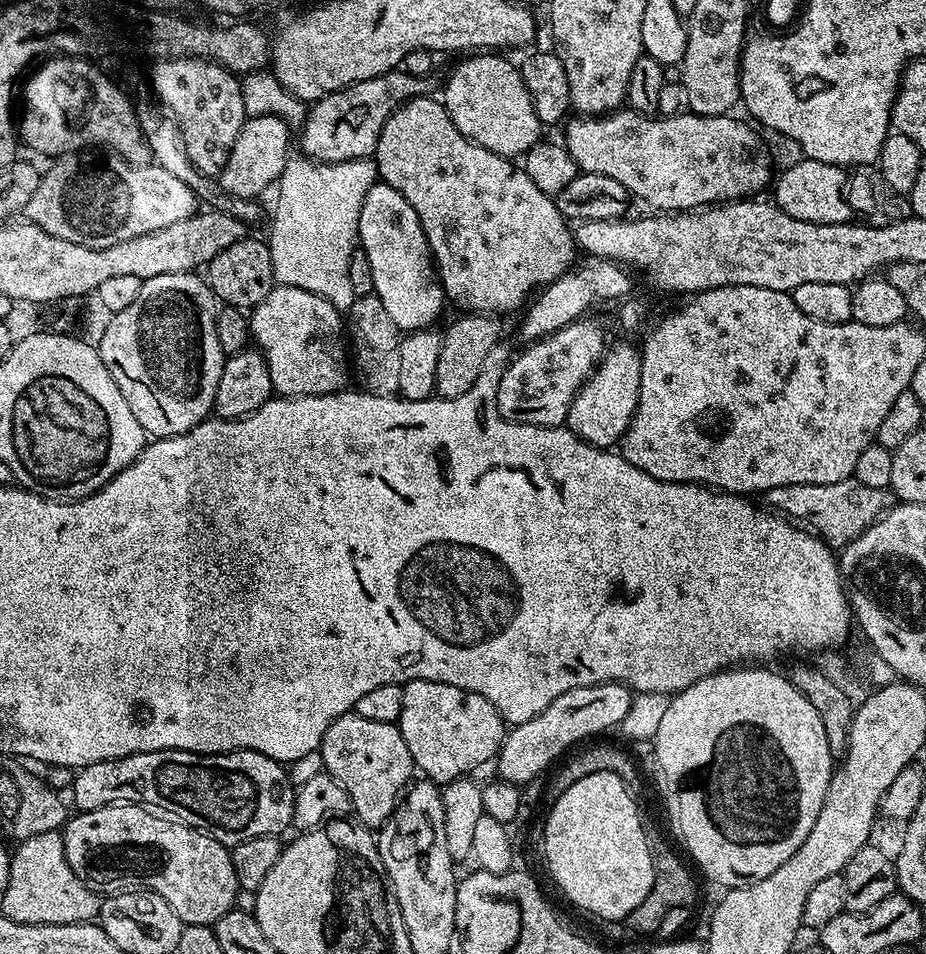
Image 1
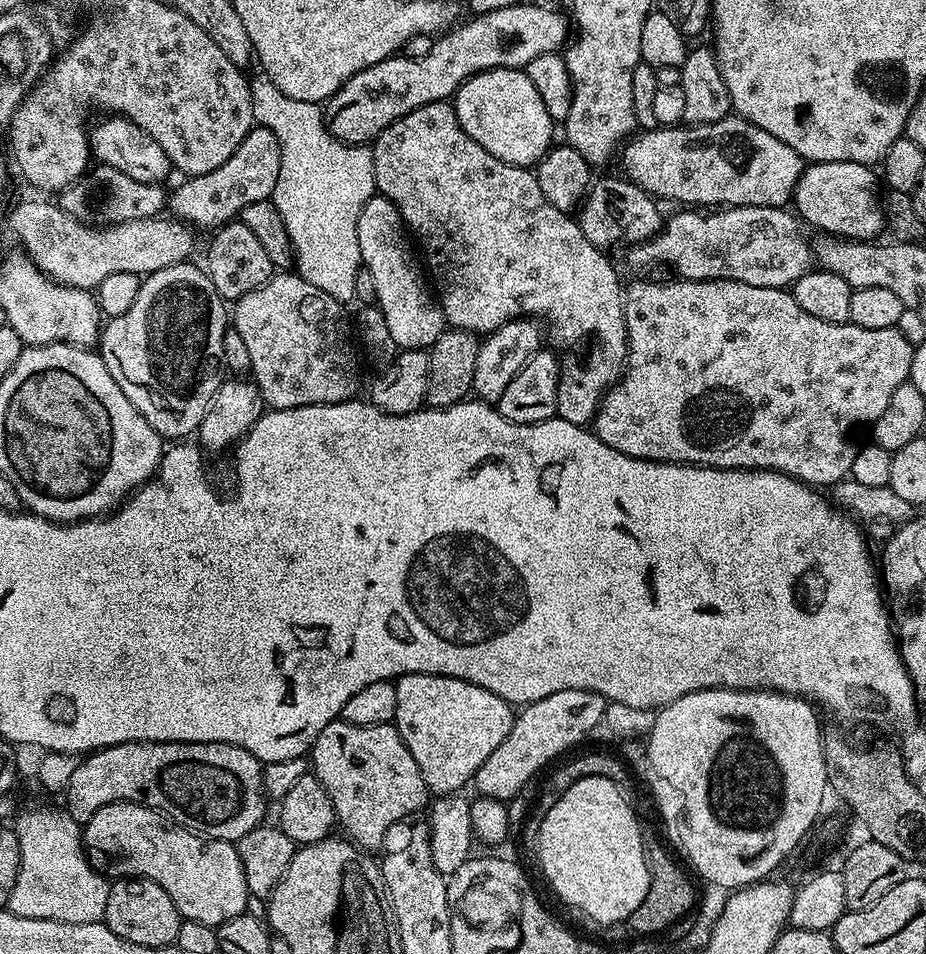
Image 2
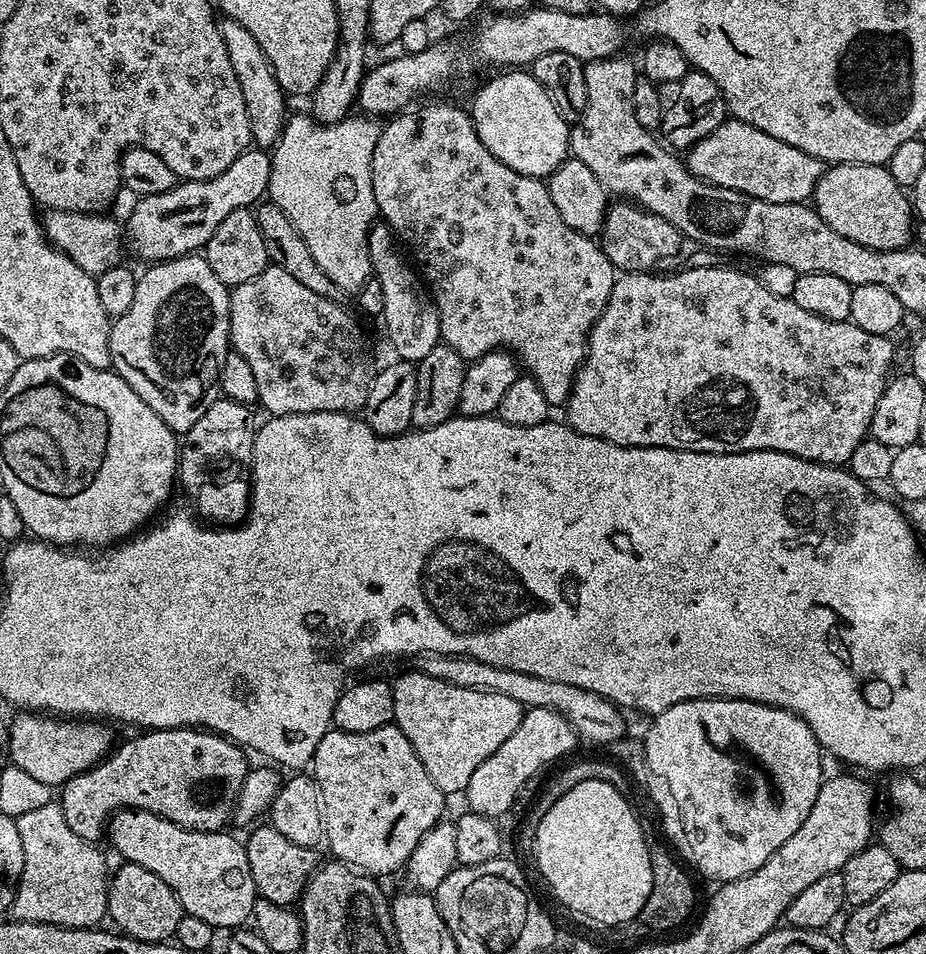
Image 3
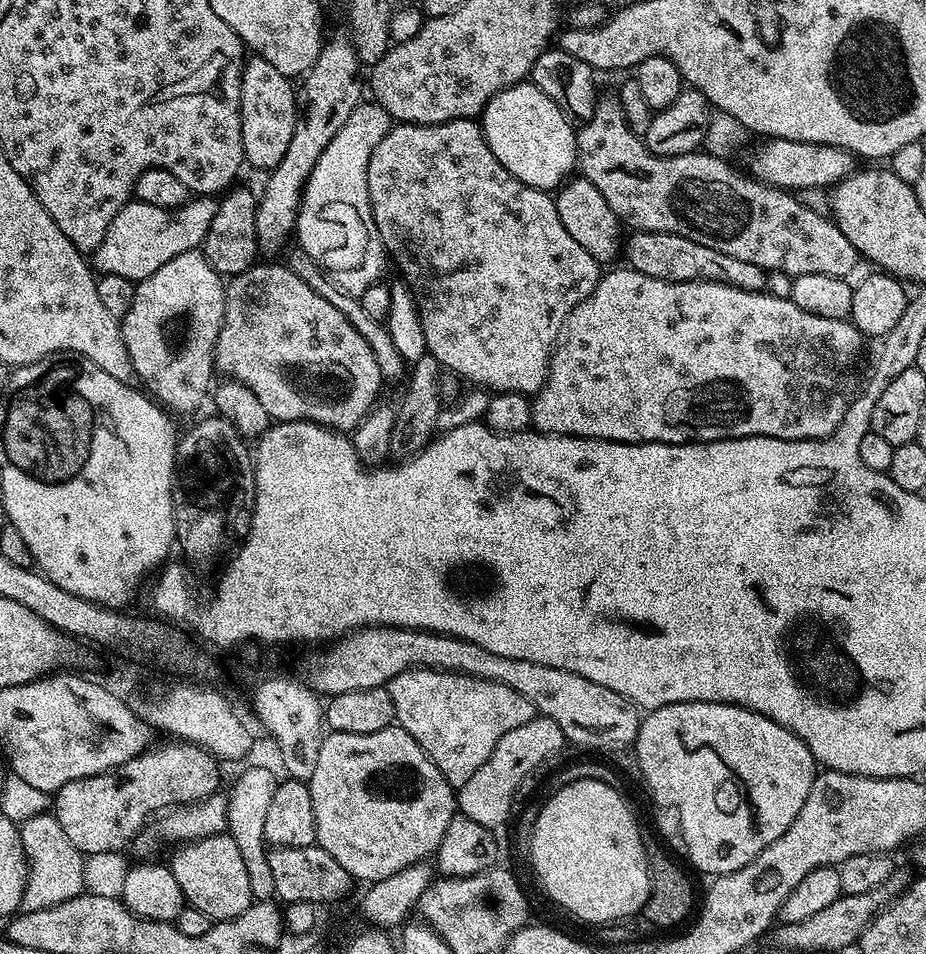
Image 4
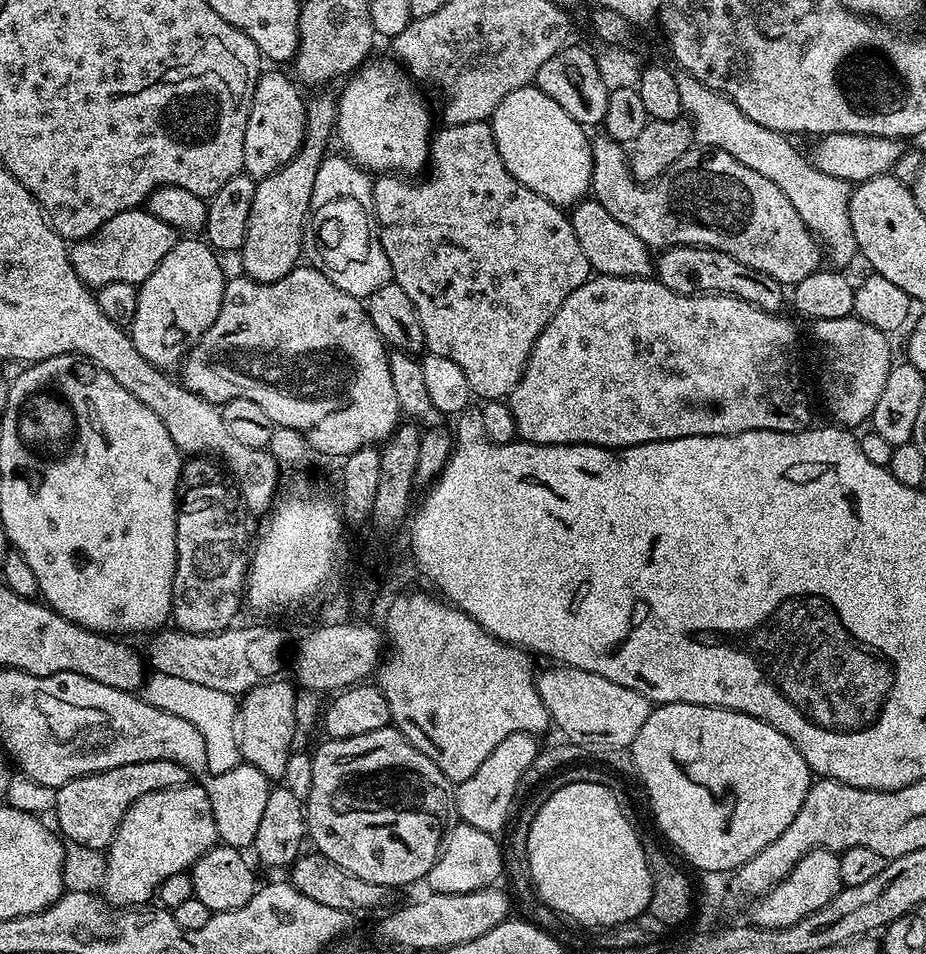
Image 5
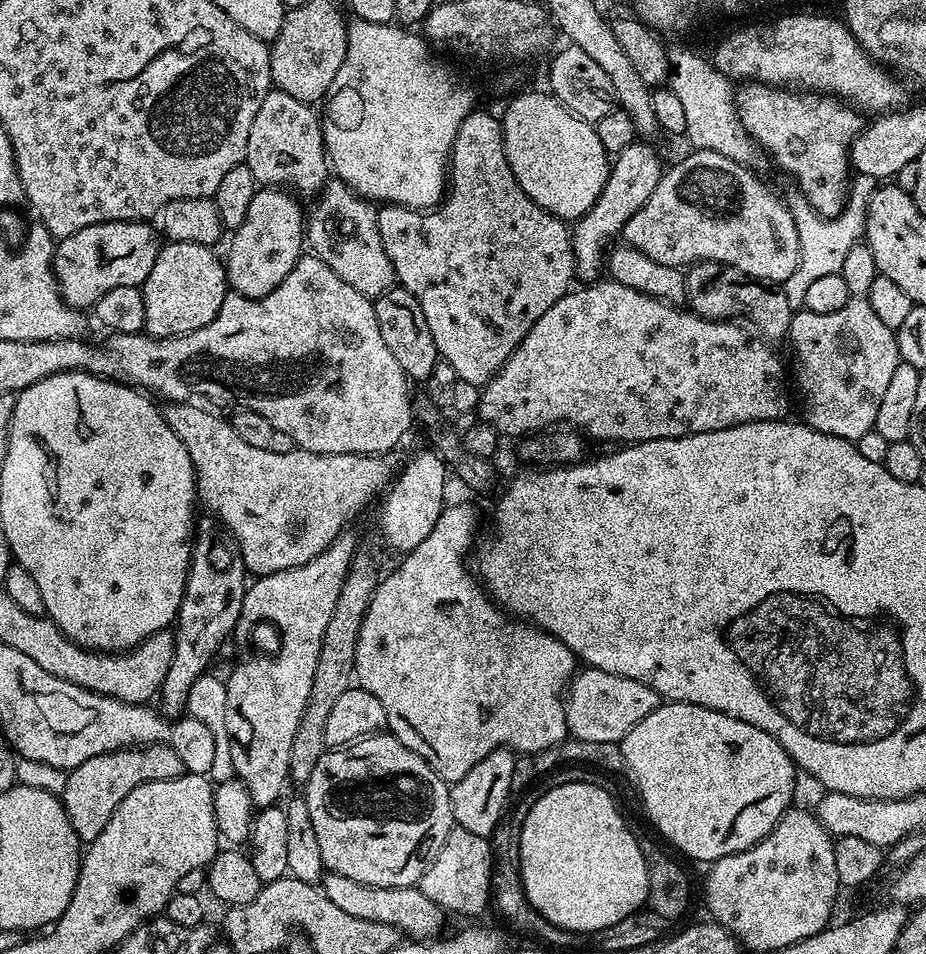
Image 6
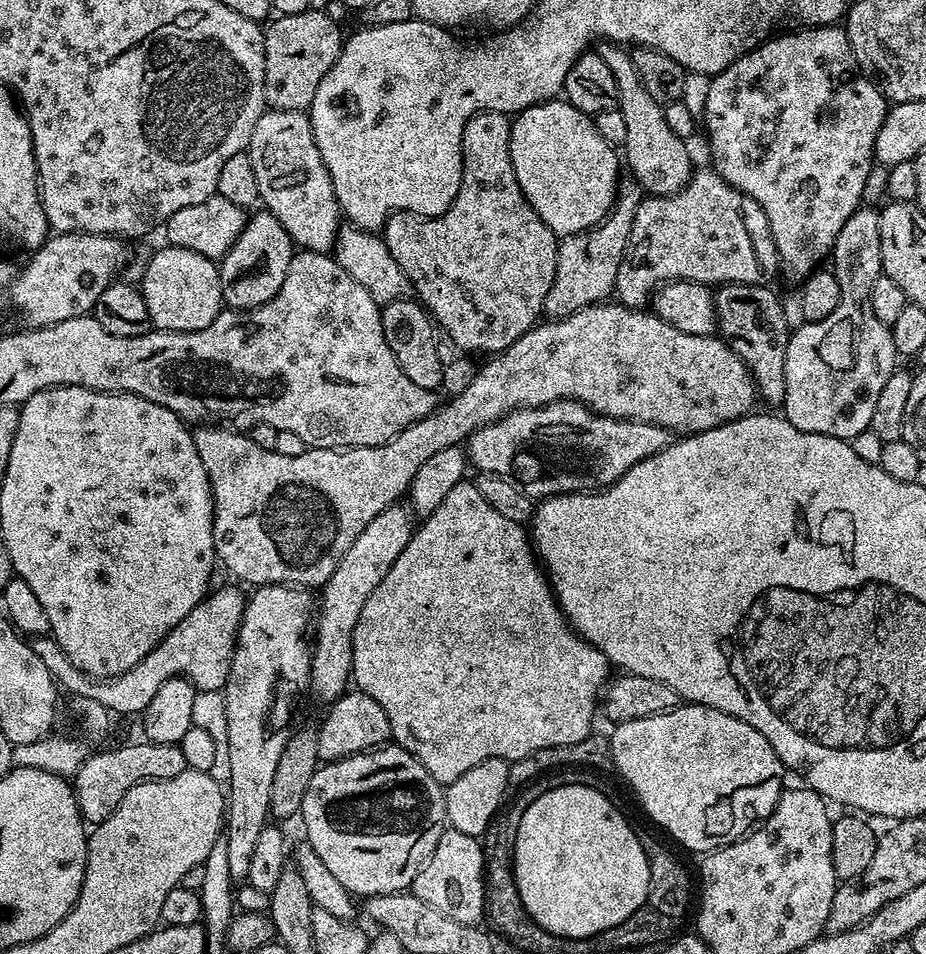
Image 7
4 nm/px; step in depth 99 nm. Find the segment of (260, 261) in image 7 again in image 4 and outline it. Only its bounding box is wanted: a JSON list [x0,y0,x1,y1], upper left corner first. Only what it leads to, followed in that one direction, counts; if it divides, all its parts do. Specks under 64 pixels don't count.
[256,36,366,258]

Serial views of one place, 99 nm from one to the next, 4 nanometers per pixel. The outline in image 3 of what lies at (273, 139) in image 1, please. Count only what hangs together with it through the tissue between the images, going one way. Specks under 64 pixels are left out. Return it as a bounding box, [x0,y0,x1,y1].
[126,147,272,262]

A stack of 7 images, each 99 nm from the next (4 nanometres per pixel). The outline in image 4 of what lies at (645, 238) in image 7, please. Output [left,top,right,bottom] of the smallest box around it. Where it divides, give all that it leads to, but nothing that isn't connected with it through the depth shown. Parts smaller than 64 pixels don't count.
[576,100,858,278]

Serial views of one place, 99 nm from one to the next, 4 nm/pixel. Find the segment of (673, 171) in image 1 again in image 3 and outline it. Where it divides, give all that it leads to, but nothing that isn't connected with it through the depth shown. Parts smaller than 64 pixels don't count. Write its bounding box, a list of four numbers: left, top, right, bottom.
[686,118,826,204]

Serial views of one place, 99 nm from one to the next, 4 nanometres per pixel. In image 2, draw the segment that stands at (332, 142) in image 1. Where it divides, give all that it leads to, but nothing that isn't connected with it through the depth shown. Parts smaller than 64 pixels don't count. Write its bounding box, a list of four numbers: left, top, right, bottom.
[326,2,570,145]

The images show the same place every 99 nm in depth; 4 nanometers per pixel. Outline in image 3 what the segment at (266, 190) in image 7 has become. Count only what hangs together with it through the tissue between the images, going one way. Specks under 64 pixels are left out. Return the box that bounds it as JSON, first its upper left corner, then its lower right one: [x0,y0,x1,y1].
[220,19,287,148]

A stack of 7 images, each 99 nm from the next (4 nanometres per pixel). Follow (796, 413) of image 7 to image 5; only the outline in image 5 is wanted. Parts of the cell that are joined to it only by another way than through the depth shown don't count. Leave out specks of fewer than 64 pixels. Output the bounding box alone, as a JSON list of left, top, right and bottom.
[811,316,894,429]

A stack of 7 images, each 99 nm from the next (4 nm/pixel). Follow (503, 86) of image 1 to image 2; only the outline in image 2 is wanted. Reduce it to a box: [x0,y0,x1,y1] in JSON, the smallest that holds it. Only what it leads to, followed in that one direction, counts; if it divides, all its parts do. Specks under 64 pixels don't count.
[454,68,554,169]

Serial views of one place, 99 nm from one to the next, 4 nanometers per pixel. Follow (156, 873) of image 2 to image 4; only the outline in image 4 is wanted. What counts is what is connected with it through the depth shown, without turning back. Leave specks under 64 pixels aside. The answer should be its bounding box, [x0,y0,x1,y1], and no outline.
[170,835,254,922]

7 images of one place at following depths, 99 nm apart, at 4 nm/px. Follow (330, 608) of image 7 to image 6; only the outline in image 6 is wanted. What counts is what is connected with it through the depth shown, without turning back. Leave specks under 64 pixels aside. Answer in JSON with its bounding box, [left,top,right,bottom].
[380,450,450,554]

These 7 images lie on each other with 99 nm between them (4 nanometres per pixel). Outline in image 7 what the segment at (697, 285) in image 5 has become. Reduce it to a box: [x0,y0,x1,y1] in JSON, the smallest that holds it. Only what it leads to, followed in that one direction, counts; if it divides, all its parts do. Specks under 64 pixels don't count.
[714,284,790,406]

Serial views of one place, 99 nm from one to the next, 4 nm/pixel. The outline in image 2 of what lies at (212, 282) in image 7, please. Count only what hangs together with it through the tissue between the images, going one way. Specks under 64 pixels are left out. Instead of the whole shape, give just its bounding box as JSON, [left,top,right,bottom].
[98,262,226,438]

